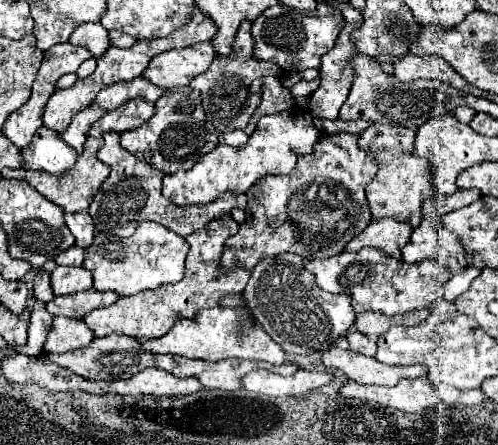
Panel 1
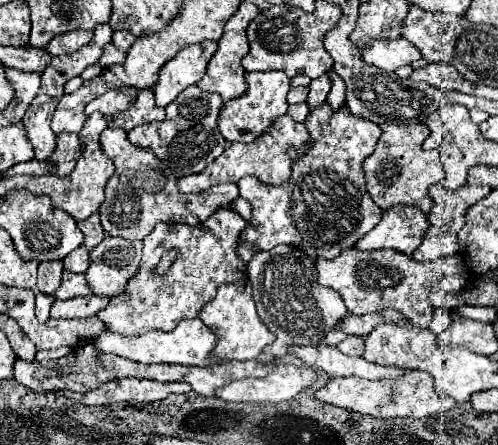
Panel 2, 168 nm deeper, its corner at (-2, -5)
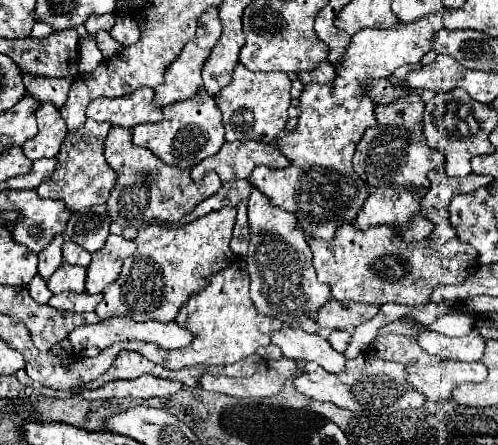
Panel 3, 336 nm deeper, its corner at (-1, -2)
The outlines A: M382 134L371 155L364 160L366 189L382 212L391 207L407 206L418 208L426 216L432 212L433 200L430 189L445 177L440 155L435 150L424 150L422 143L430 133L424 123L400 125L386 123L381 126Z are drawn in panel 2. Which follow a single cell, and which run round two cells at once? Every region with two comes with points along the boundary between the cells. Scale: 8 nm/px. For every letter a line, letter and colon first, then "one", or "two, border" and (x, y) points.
A: one

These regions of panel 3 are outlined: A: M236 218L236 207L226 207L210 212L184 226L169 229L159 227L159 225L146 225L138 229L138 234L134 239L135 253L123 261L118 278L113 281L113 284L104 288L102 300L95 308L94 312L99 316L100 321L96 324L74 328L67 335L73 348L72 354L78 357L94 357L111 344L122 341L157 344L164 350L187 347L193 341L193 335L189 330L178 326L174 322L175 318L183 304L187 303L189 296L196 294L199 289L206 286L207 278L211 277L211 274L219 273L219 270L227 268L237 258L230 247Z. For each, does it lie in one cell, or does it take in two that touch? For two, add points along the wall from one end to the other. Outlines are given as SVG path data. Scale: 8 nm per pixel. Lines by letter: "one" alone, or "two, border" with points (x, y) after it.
A: two, border (100, 320), (113, 315), (121, 315), (131, 317), (137, 321), (173, 321)

